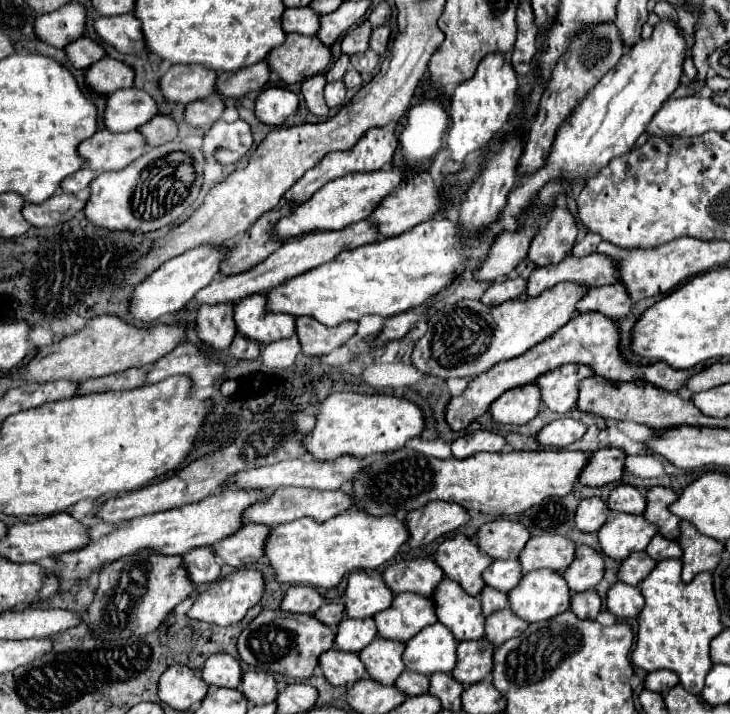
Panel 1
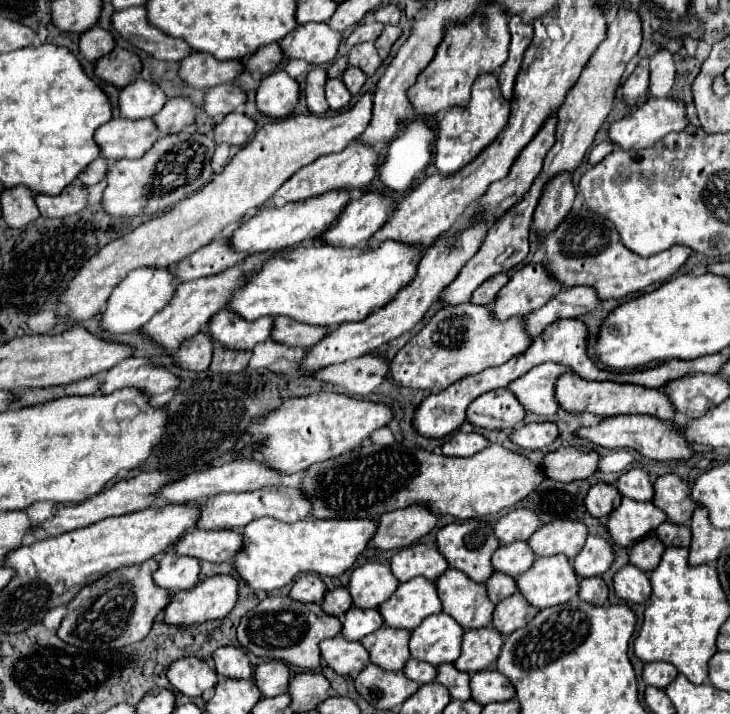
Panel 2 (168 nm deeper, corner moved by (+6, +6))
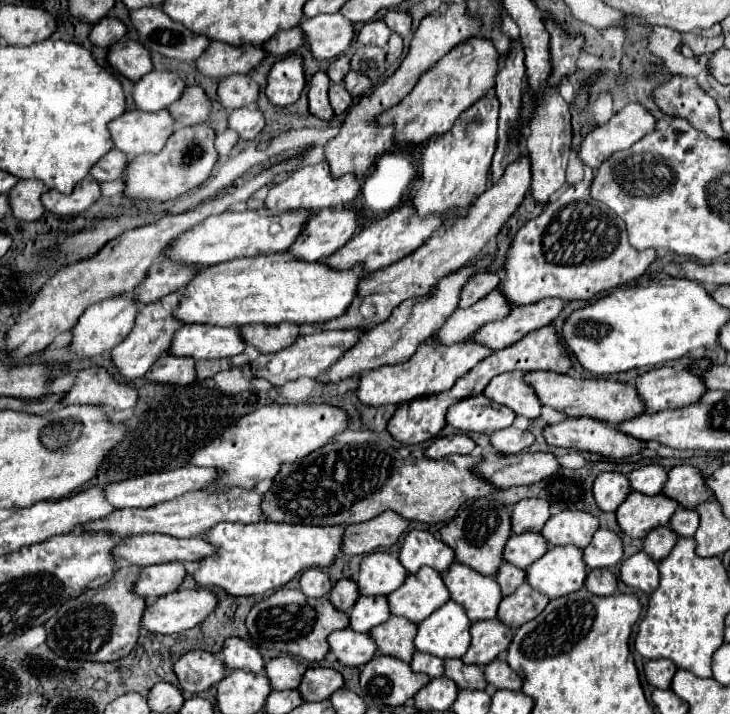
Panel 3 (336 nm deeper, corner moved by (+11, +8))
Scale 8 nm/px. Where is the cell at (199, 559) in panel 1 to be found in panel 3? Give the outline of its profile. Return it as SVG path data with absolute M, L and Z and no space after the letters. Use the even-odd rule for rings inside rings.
M176 561L142 567L138 581L134 583L134 593L144 599L168 595L178 589L184 575L186 575L184 565L176 563Z

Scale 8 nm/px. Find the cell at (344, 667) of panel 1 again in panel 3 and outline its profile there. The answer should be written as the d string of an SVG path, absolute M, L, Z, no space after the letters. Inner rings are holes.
M350 627L334 631L328 637L328 643L336 659L346 667L364 667L378 651L368 633L358 633Z

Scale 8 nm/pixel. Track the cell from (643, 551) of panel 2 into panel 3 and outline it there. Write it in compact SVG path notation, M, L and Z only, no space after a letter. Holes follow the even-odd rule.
M656 527L644 539L644 551L648 551L648 555L652 555L652 559L662 561L664 557L668 557L668 553L676 545L678 537L680 535L676 531L672 531L670 527Z

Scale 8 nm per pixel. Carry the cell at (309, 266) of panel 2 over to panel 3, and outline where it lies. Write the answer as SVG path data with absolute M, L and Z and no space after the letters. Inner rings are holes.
M288 253L274 255L258 255L248 259L232 259L228 263L218 263L216 267L204 267L196 273L196 277L182 289L180 305L174 309L172 317L180 323L204 323L218 327L244 327L250 323L282 323L290 321L296 325L306 323L324 323L328 319L340 317L348 303L356 297L356 283L364 275L362 267L354 267L354 271L336 271L326 267L322 261L316 263L300 263L292 259Z

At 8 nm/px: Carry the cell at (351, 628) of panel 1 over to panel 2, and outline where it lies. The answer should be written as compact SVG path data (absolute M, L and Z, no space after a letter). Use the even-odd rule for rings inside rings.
M351 607L349 613L345 613L341 635L349 641L361 641L365 635L377 631L381 625L383 617L377 613L377 609Z

